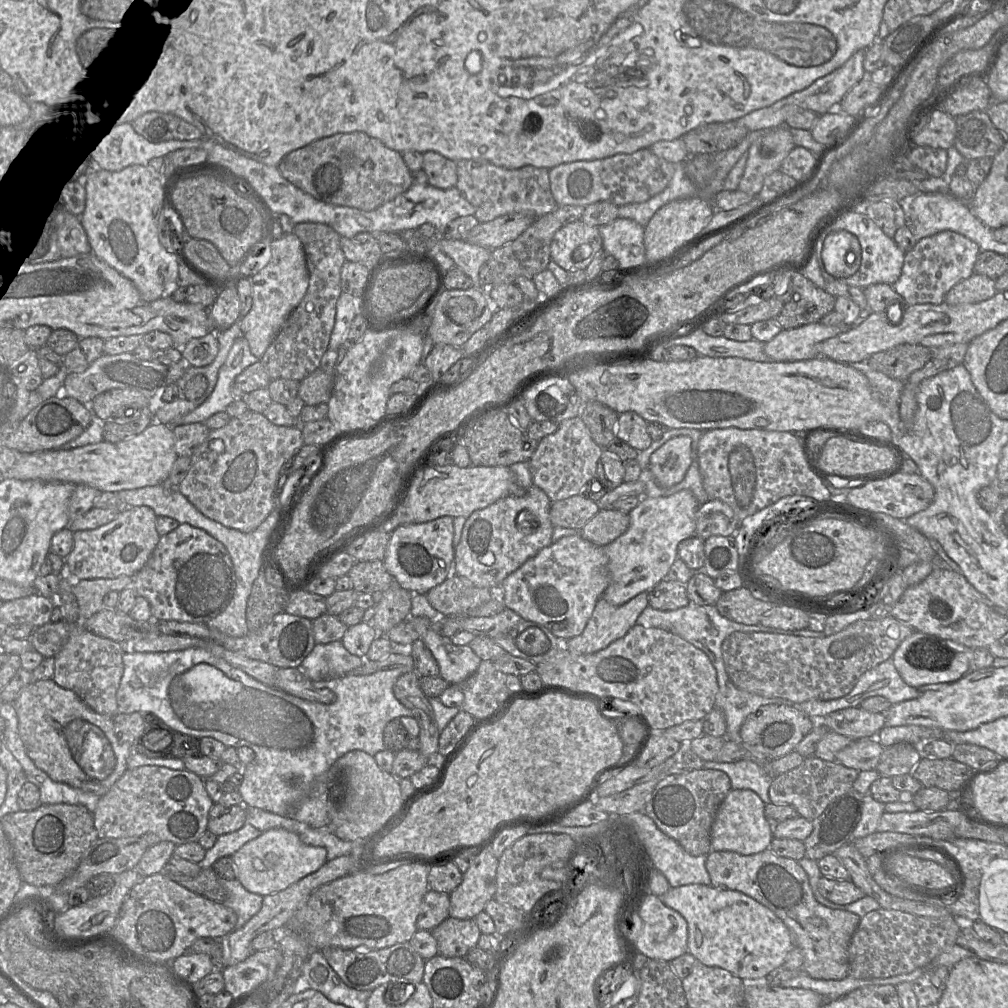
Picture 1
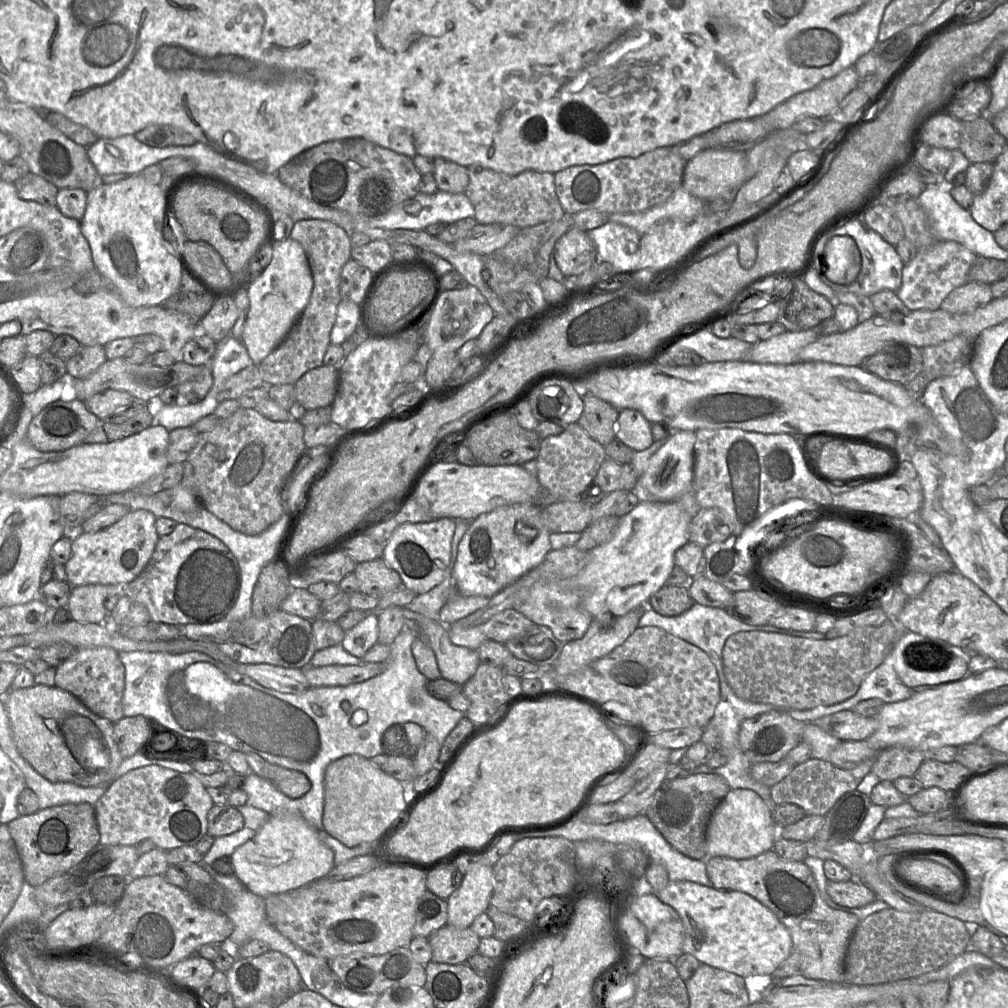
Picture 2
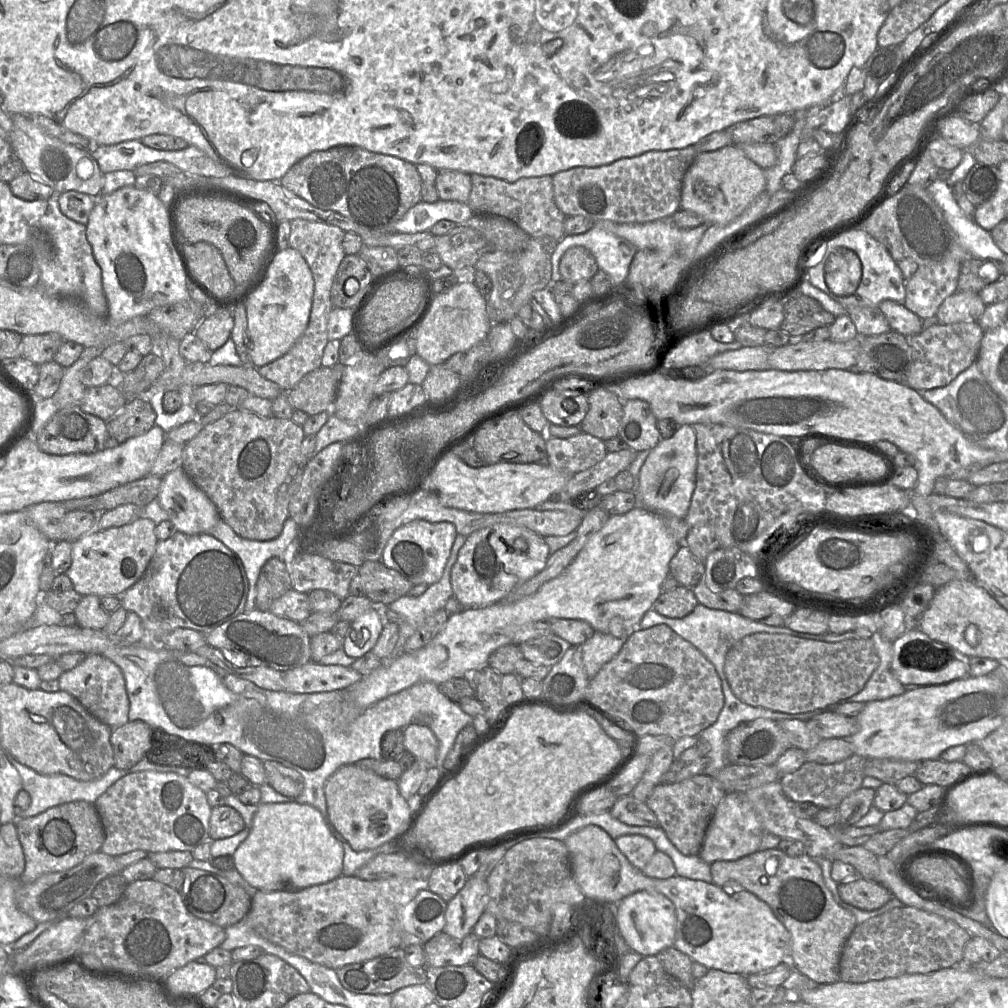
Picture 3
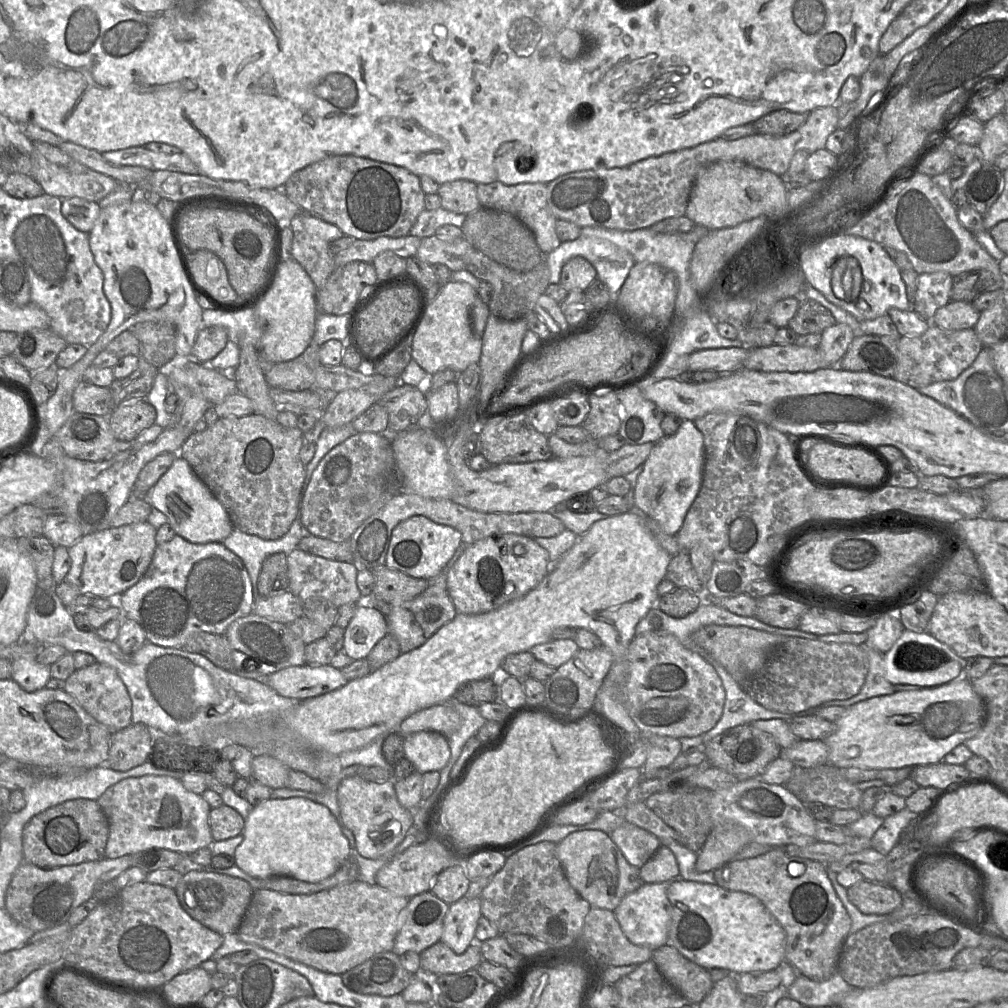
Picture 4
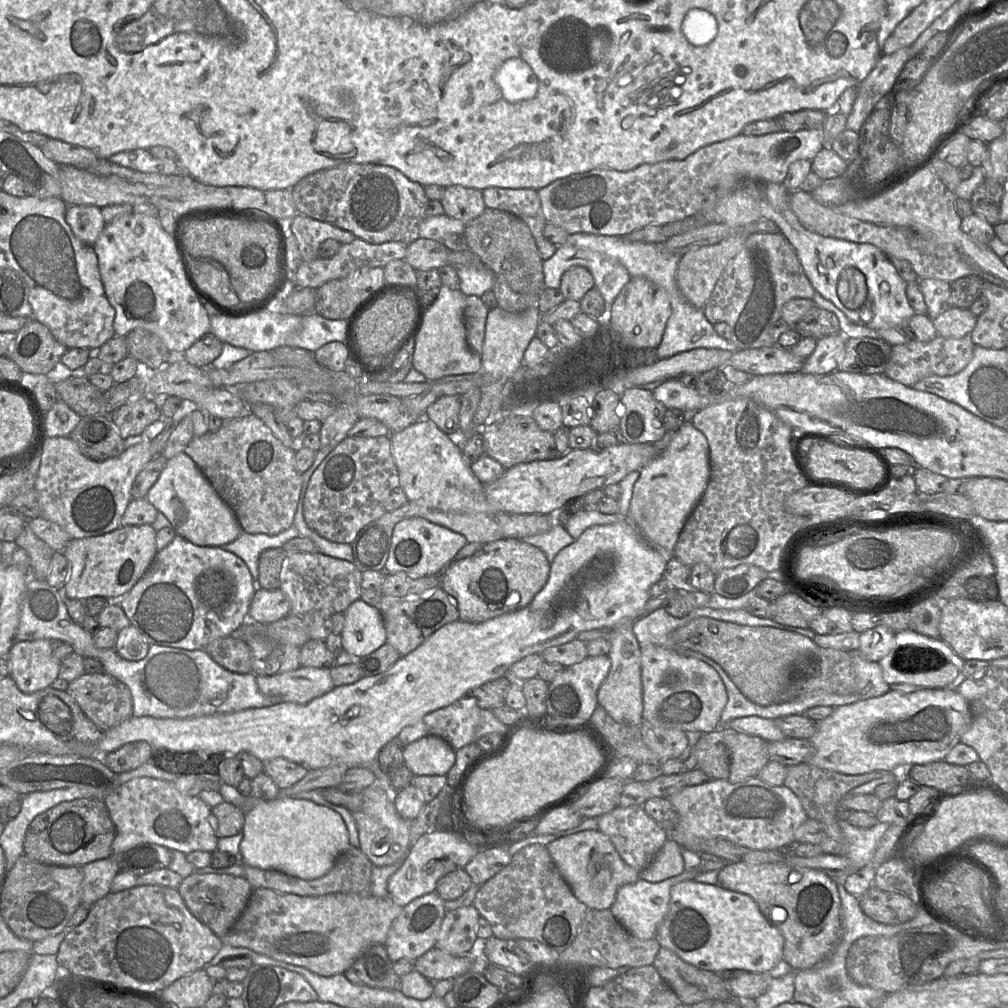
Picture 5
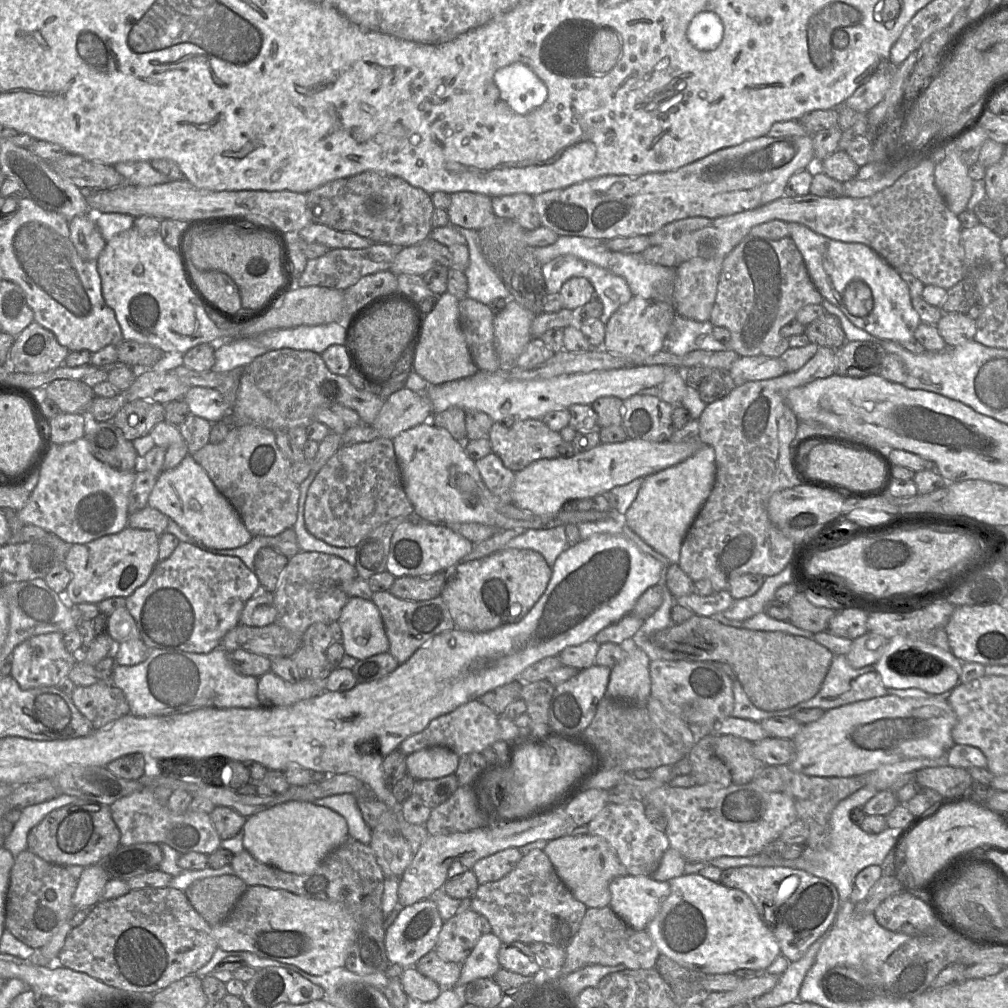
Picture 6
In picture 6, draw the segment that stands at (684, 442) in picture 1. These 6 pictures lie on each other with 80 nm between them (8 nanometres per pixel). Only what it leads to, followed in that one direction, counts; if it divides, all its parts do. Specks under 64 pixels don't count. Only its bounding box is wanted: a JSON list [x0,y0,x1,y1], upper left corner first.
[626,445,716,564]

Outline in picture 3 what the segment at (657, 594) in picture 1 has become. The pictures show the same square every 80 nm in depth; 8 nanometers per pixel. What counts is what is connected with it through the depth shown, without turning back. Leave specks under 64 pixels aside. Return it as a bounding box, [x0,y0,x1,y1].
[652,585,698,618]

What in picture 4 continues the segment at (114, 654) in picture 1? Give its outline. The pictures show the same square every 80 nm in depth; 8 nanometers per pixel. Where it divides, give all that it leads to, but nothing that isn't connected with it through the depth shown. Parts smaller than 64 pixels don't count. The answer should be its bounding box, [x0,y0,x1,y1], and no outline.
[63,662,132,732]

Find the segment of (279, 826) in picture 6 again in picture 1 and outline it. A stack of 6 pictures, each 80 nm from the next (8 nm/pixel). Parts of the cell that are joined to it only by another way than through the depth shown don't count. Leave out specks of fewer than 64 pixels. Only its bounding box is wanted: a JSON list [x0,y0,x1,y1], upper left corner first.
[232,828,327,896]

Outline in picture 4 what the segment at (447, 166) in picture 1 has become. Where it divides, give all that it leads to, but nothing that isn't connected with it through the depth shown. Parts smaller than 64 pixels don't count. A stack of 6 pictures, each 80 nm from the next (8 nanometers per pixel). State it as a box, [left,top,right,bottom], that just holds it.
[438,180,480,215]

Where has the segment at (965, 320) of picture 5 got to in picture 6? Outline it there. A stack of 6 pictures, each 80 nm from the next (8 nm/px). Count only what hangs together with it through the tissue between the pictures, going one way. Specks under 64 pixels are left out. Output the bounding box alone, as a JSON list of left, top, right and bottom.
[936,312,977,347]

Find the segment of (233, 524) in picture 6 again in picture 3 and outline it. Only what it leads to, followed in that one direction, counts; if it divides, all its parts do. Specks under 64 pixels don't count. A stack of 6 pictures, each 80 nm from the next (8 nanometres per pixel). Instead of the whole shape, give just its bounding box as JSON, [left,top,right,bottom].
[157,467,221,535]

